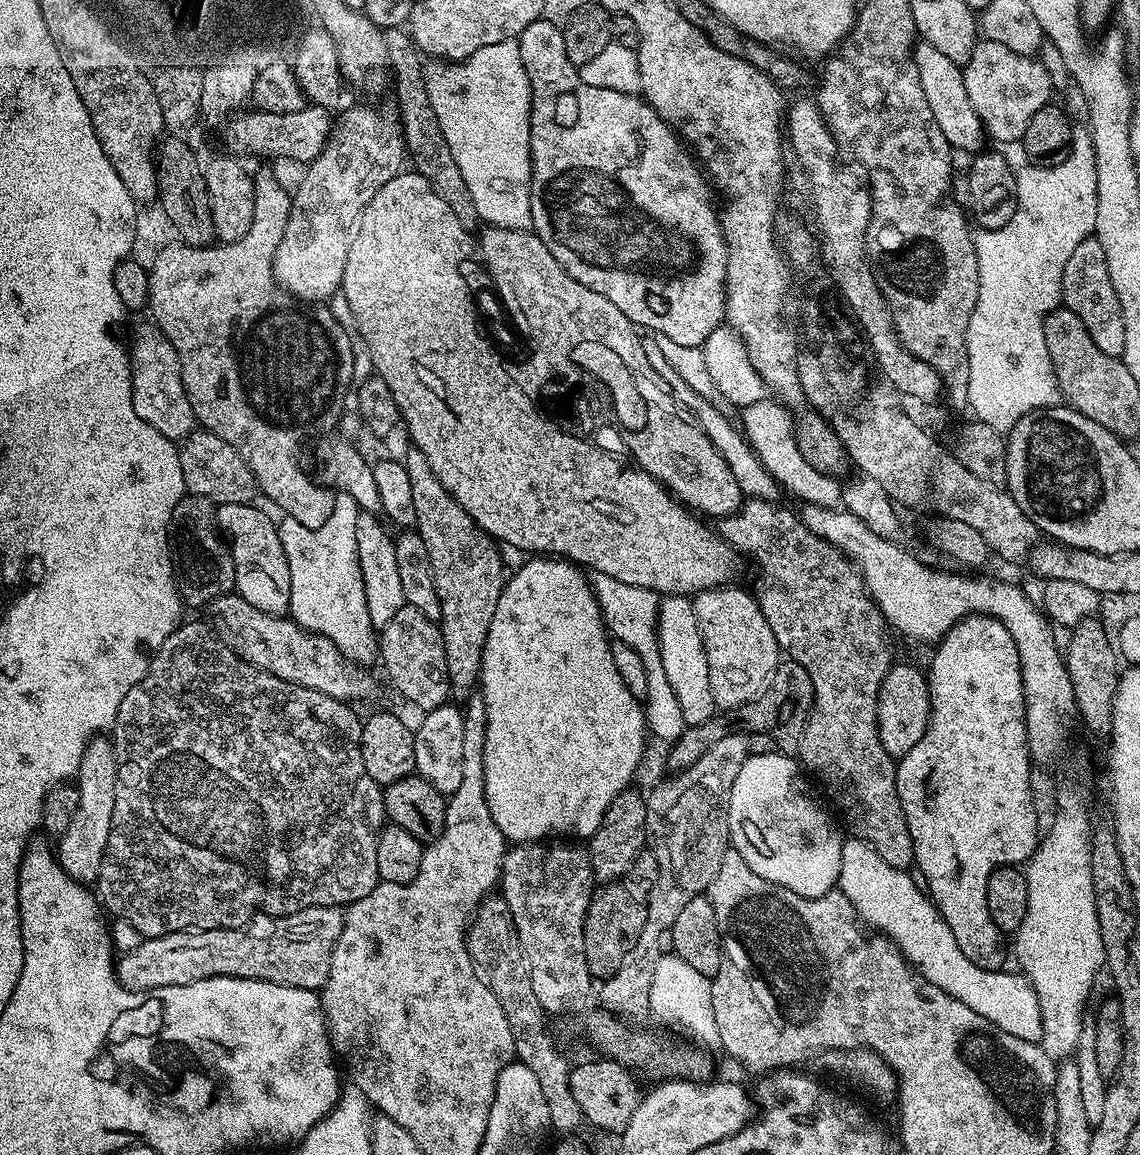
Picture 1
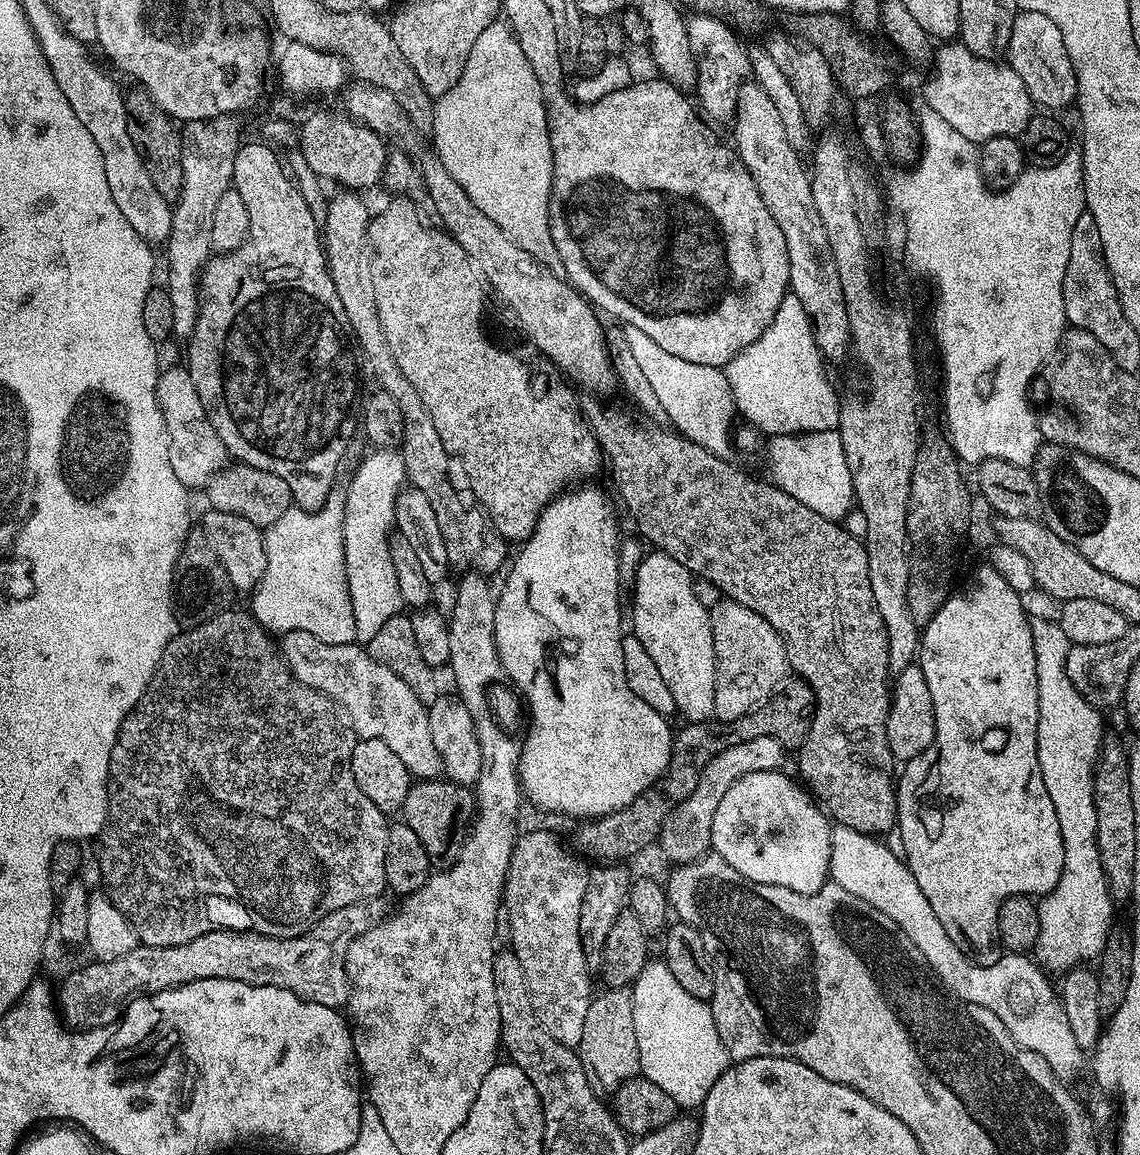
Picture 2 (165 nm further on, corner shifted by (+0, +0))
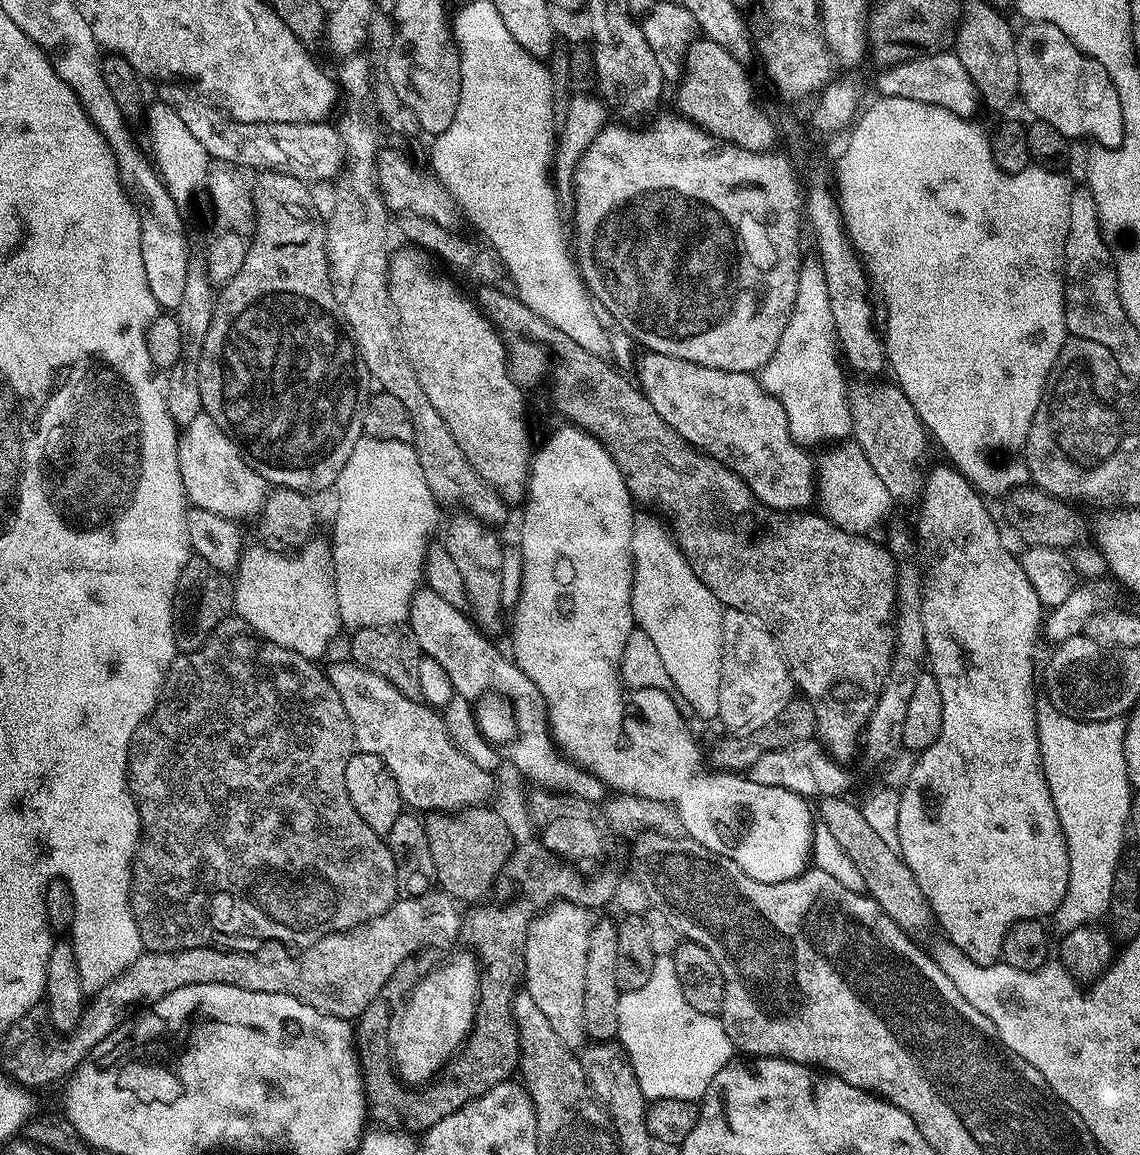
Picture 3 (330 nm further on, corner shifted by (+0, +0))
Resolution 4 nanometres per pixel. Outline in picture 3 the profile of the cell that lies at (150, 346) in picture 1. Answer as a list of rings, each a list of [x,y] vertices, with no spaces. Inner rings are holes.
[[[200,411],[179,433],[178,466],[184,483],[184,495],[193,508],[210,510],[227,520],[244,522],[247,516],[263,509],[266,482],[252,467],[234,441]]]

